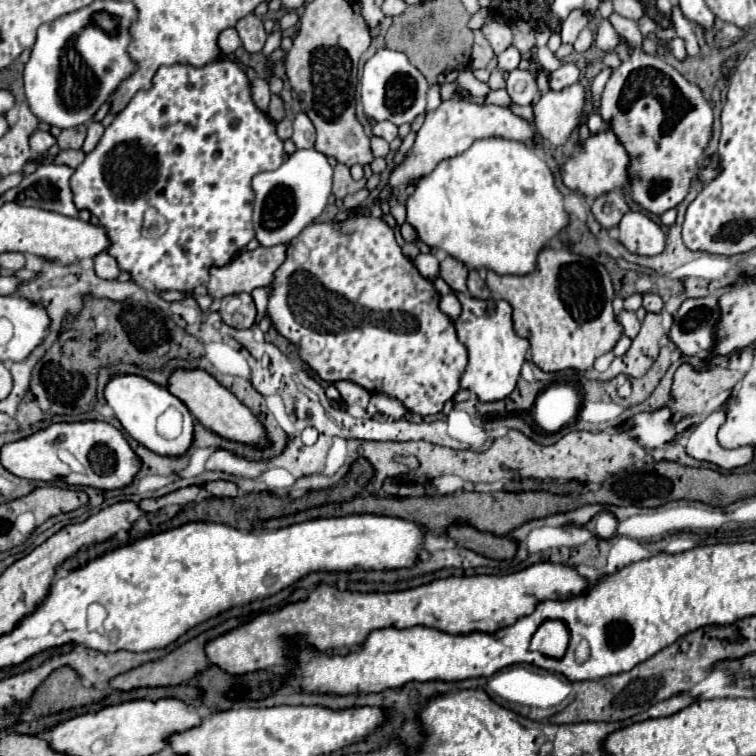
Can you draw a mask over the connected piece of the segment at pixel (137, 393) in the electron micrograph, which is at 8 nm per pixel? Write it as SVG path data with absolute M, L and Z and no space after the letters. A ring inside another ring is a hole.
M116 374L108 380L106 388L104 388L104 398L106 404L114 410L114 416L120 420L120 424L124 426L124 430L138 440L142 446L146 446L148 450L162 454L162 456L182 456L190 444L192 444L192 414L188 412L188 408L174 396L170 394L166 388L160 388L158 384L154 384L152 380L144 378L144 376L134 376L134 374ZM174 406L184 414L184 424L186 424L186 438L162 438L156 432L156 418L168 408Z

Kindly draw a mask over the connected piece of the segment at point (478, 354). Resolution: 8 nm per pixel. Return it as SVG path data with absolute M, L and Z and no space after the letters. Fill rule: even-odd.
M458 294L462 314L454 320L458 340L468 350L468 366L460 380L462 388L472 390L482 402L502 400L512 394L518 384L520 368L526 362L528 340L520 338L512 328L512 308L506 300L478 300L470 294Z

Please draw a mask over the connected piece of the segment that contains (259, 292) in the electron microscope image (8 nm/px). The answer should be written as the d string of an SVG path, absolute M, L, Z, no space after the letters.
M261 287L261 288L256 288L251 293L253 300L256 304L257 308L257 316L255 323L258 324L261 319L265 316L266 313L266 308L267 308L267 303L268 303L268 291L267 288Z

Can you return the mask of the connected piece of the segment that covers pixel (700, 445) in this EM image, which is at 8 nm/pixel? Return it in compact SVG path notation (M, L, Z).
M712 412L708 418L698 422L698 426L692 428L688 444L686 444L686 454L696 458L696 460L706 460L712 462L724 470L732 470L738 466L744 466L754 460L754 448L722 448L716 440L716 432L726 420L726 412Z

